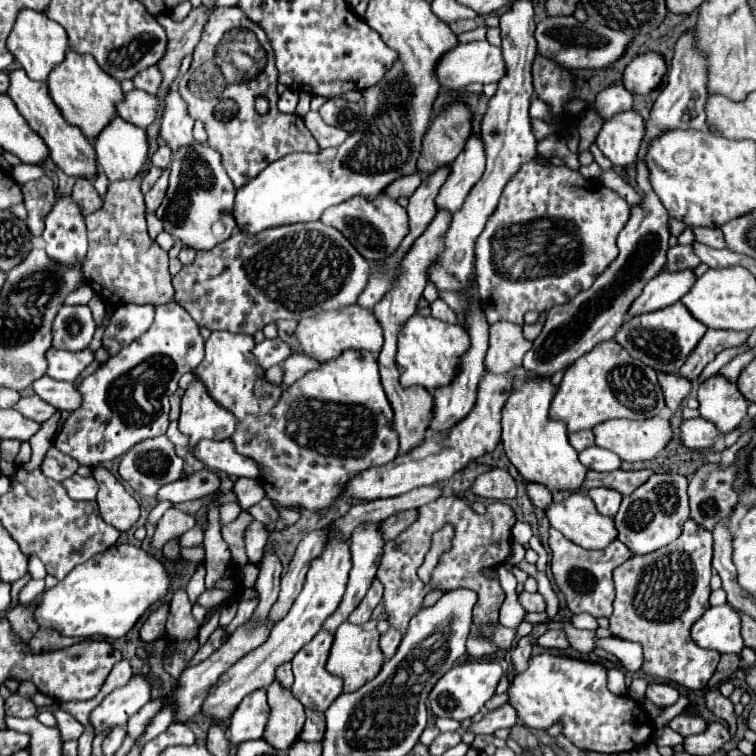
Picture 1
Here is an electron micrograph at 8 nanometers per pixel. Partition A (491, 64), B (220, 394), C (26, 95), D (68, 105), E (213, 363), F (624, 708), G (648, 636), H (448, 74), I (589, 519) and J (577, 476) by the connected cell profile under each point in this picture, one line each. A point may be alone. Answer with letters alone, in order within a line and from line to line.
A H
B E
C
D
F
G
I
J

